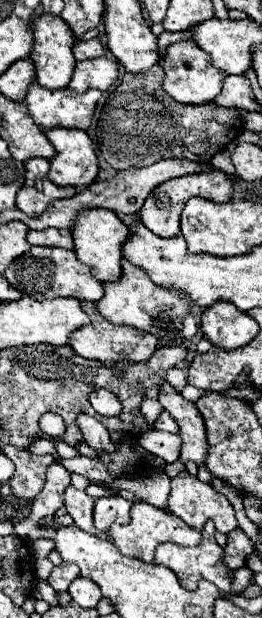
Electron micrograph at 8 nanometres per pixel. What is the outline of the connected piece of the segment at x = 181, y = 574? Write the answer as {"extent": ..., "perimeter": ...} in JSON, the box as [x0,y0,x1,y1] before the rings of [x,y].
{"extent":[156,522,234,596],"perimeter":[[[206,522],[206,526],[202,528],[202,542],[198,546],[192,546],[192,548],[182,548],[182,546],[174,546],[174,544],[162,544],[156,548],[156,564],[162,564],[166,568],[170,568],[180,584],[186,588],[186,590],[194,590],[196,584],[202,580],[208,580],[212,582],[214,586],[218,586],[220,592],[228,594],[228,596],[234,596],[234,590],[232,590],[232,580],[234,580],[234,570],[228,568],[224,564],[224,548],[218,546],[216,538],[214,538],[214,522]]]}

